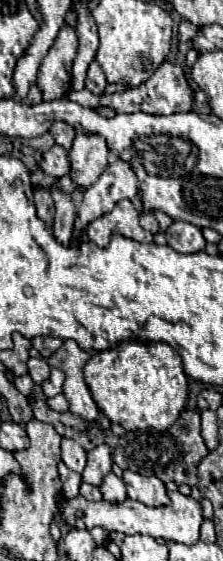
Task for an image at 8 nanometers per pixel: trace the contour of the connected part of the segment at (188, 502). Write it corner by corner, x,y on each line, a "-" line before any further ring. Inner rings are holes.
171,491
171,505
167,507
147,507
139,501
123,501
121,505
109,505
107,501
91,503
85,497
73,497
65,505
65,499
59,503
63,511
63,519
67,525
77,527
77,529
93,529
93,527
103,527
105,531
119,531
125,535
149,535
149,537
163,537
165,541
175,541
175,543
185,543
193,545
199,541
199,527
203,523
203,511
201,503
195,501
191,495
181,495
179,491
-
83,511
83,519
77,519
75,515

